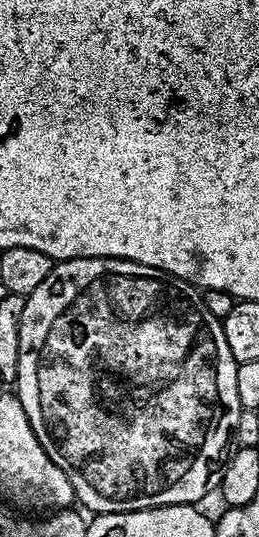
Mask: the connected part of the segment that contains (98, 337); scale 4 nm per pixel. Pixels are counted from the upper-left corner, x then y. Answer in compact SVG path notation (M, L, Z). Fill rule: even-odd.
M77 257L71 261L59 261L54 264L52 271L48 271L48 279L44 279L44 283L40 283L40 287L36 287L36 291L29 293L25 299L24 315L20 319L20 363L18 364L16 392L20 403L24 403L24 411L28 415L28 423L32 423L32 431L36 435L36 439L40 439L40 447L44 447L48 459L52 459L52 463L56 463L56 467L60 467L60 471L64 471L64 475L68 475L68 483L72 483L77 504L79 506L82 504L83 510L91 509L91 514L97 515L99 513L131 513L141 509L159 509L162 505L194 505L201 497L208 496L213 489L215 492L221 486L222 470L228 460L226 444L232 441L232 434L235 432L243 410L240 395L236 395L236 371L239 362L234 360L232 351L228 347L228 339L222 330L220 318L212 315L212 311L208 311L208 307L204 307L204 299L198 286L179 277L173 277L170 273L165 273L163 269L148 267L144 263L135 261L124 261L121 257Z

